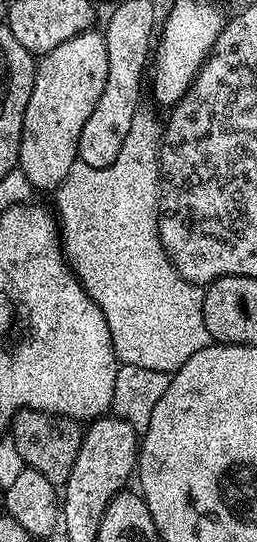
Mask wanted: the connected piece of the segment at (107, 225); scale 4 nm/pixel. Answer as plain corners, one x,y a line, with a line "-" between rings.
151,114
133,116
129,136
109,168
89,168
78,160
69,168
69,176
53,192
54,213
59,223
63,257
85,292
97,304
109,326
109,336
120,363
156,369
170,375
179,370
189,356
212,345
205,328
202,285
185,280
169,260
159,235
159,143
161,122

